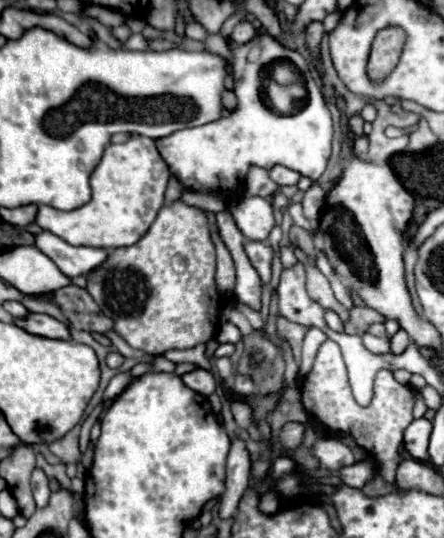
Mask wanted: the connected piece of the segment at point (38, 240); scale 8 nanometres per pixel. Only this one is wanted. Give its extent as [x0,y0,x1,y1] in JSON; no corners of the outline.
[34,231,108,277]

